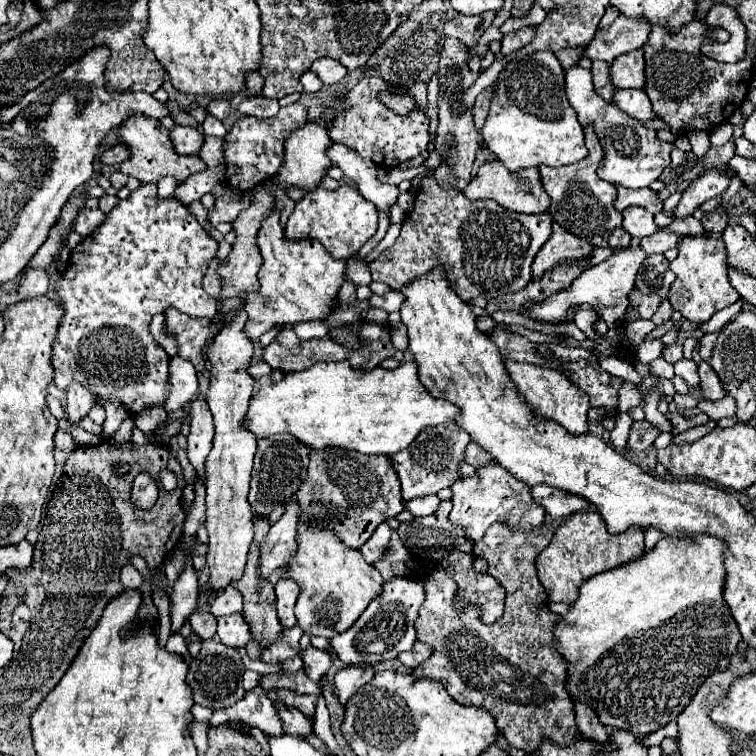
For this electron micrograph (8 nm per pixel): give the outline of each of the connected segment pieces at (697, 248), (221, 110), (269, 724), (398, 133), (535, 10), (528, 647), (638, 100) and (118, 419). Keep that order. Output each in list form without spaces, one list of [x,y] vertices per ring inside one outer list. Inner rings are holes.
[[[685,235],[679,239],[679,255],[673,263],[669,263],[669,269],[677,275],[669,289],[669,301],[675,311],[679,311],[685,319],[693,323],[709,321],[711,315],[739,299],[739,293],[731,287],[729,275],[727,275],[727,255],[725,245],[721,237],[711,235]]]
[[[215,97],[215,99],[207,105],[207,111],[209,111],[211,115],[215,115],[217,119],[225,119],[225,117],[229,115],[229,111],[231,111],[231,103],[229,103],[227,97]]]
[[[261,683],[253,691],[247,691],[245,697],[237,705],[215,711],[213,717],[209,719],[209,725],[217,727],[217,725],[227,723],[231,719],[243,721],[243,723],[257,727],[257,729],[261,729],[263,733],[269,733],[269,735],[283,733],[281,721],[279,721],[275,709],[273,709],[271,699],[267,697],[267,689]]]
[[[377,77],[361,79],[357,83],[357,87],[353,87],[347,93],[345,109],[335,113],[335,117],[331,119],[327,129],[329,129],[329,137],[333,141],[347,145],[347,147],[355,149],[361,157],[367,157],[375,165],[389,169],[389,167],[397,167],[405,159],[417,157],[419,153],[423,153],[427,149],[429,119],[425,115],[427,85],[421,85],[421,81],[417,81],[415,85],[411,85],[407,89],[407,92],[417,101],[415,111],[409,111],[407,115],[397,115],[395,111],[391,111],[387,105],[383,105],[379,101],[379,93],[385,89],[387,89],[387,83]]]
[[[533,5],[531,7],[531,11],[529,11],[529,15],[525,15],[525,17],[521,17],[521,19],[517,19],[517,25],[519,25],[519,29],[521,27],[525,27],[525,25],[539,25],[541,23],[541,19],[545,19],[547,17],[547,11],[545,9],[541,9],[539,5]]]
[[[493,523],[483,539],[473,545],[473,553],[487,561],[487,573],[507,591],[503,617],[487,625],[479,619],[477,605],[459,611],[455,607],[457,583],[443,567],[431,567],[421,579],[427,597],[415,621],[417,639],[427,643],[433,653],[413,675],[441,681],[457,703],[487,709],[507,743],[525,753],[533,753],[543,735],[559,745],[579,735],[573,701],[565,687],[567,659],[555,647],[559,615],[549,609],[549,599],[535,567],[535,557],[551,539],[553,531],[547,523],[527,533],[507,523]]]
[[[617,89],[613,93],[613,105],[617,105],[623,113],[639,121],[647,121],[655,117],[649,97],[645,95],[643,89]]]
[[[97,399],[97,403],[105,409],[105,423],[103,423],[103,439],[111,439],[115,435],[115,431],[119,429],[119,425],[123,423],[123,419],[129,417],[129,413],[117,403],[117,401],[105,401],[105,399]]]

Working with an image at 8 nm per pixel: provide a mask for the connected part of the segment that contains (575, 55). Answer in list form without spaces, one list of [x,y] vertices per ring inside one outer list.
[[[567,47],[567,49],[561,49],[559,53],[555,53],[555,57],[563,65],[563,69],[569,69],[569,67],[575,67],[579,63],[583,53],[585,53],[585,47],[577,47],[577,49],[575,47]]]

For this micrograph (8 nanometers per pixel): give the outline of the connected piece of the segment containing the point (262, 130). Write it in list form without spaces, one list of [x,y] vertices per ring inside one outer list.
[[[299,101],[281,107],[281,111],[271,119],[257,119],[251,115],[237,119],[233,129],[225,135],[225,161],[229,165],[225,177],[227,185],[239,191],[251,191],[255,183],[275,177],[275,173],[279,173],[283,165],[283,145],[287,137],[295,129],[301,129],[305,123],[307,123],[307,109]]]

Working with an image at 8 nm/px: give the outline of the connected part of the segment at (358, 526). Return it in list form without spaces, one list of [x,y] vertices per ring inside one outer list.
[[[339,447],[311,449],[309,457],[307,479],[295,493],[301,509],[297,525],[307,523],[317,529],[329,529],[347,547],[359,549],[385,519],[405,509],[399,475],[389,457],[365,457],[355,451],[347,453]]]

